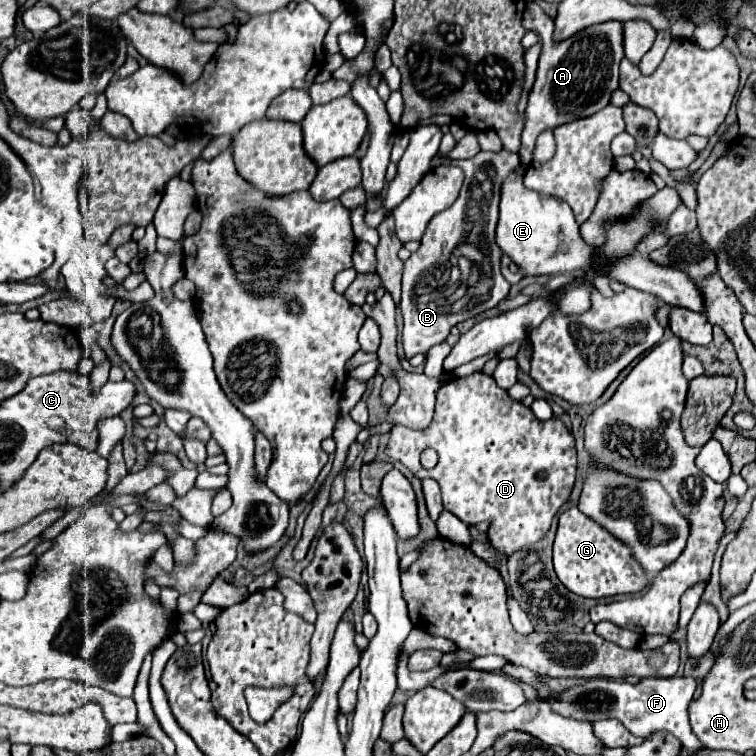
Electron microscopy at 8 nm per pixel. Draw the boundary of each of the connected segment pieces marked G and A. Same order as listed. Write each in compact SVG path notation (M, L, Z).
M570 507L558 519L558 531L554 541L554 569L566 589L580 597L612 597L626 593L640 593L648 583L646 571L640 567L632 549L610 535L604 527L590 517Z
M528 2L522 17L522 27L536 31L542 39L542 53L538 61L536 81L528 97L526 107L526 125L522 131L522 147L520 147L520 163L528 167L532 163L534 141L544 129L556 129L562 123L570 123L582 117L590 117L592 113L604 109L610 103L612 93L618 89L618 65L624 57L622 45L622 23L606 21L576 35L552 43L554 21L538 7L537 2Z

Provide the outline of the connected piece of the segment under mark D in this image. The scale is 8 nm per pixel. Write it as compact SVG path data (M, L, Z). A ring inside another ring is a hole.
M474 373L462 379L450 379L438 391L436 411L430 427L422 431L392 429L386 455L406 465L420 479L424 477L436 479L442 489L444 509L454 513L460 521L464 523L490 521L492 525L488 529L488 539L504 555L510 555L544 537L544 533L550 529L552 517L568 501L576 477L574 437L564 427L564 423L560 419L550 419L546 423L538 421L528 407L524 407L520 401L514 401L504 389L496 385L492 377L484 373ZM428 447L436 449L440 457L438 465L430 471L420 465L420 453ZM538 471L546 471L548 477L538 479L536 477ZM542 483L552 483L552 499L544 499L548 497L546 491L548 485Z

